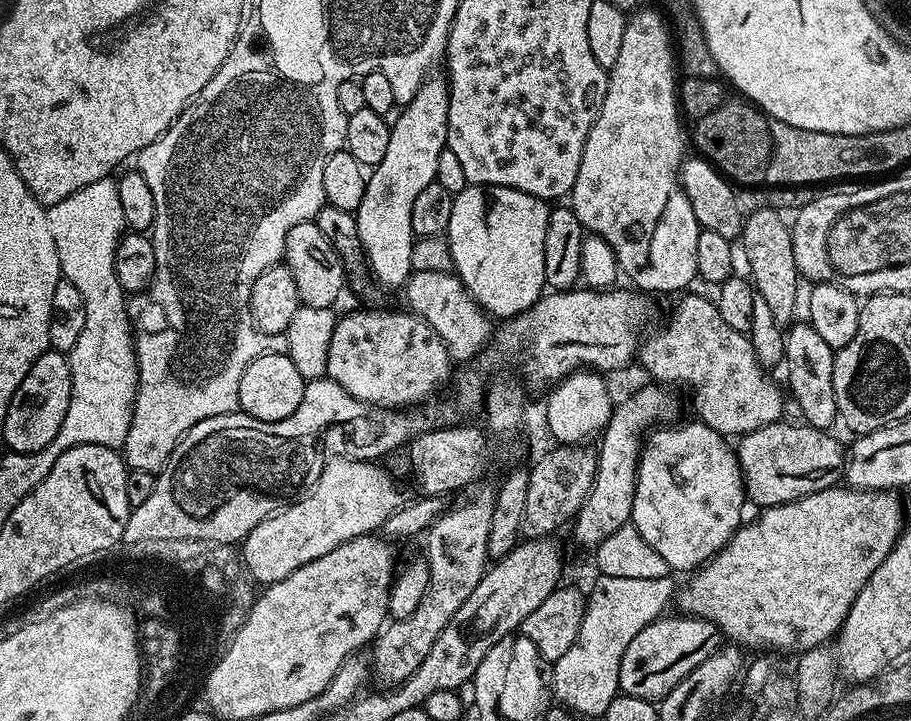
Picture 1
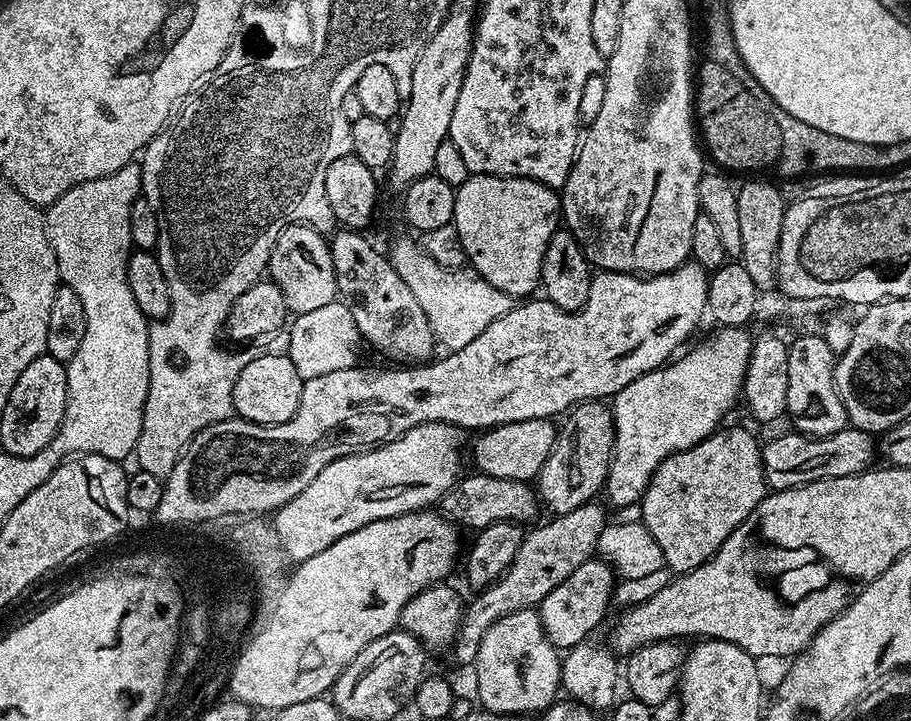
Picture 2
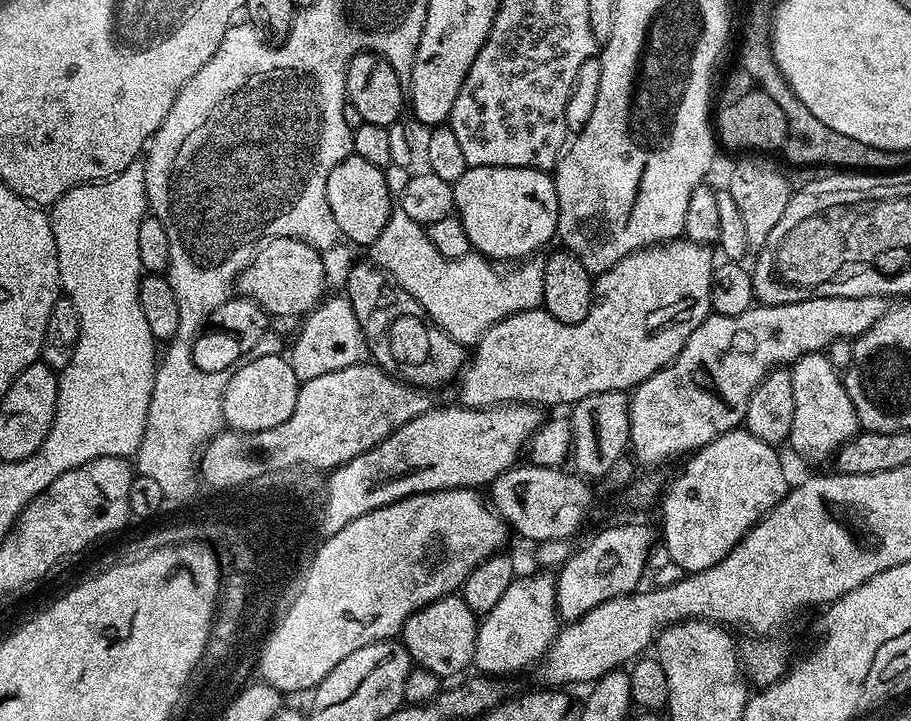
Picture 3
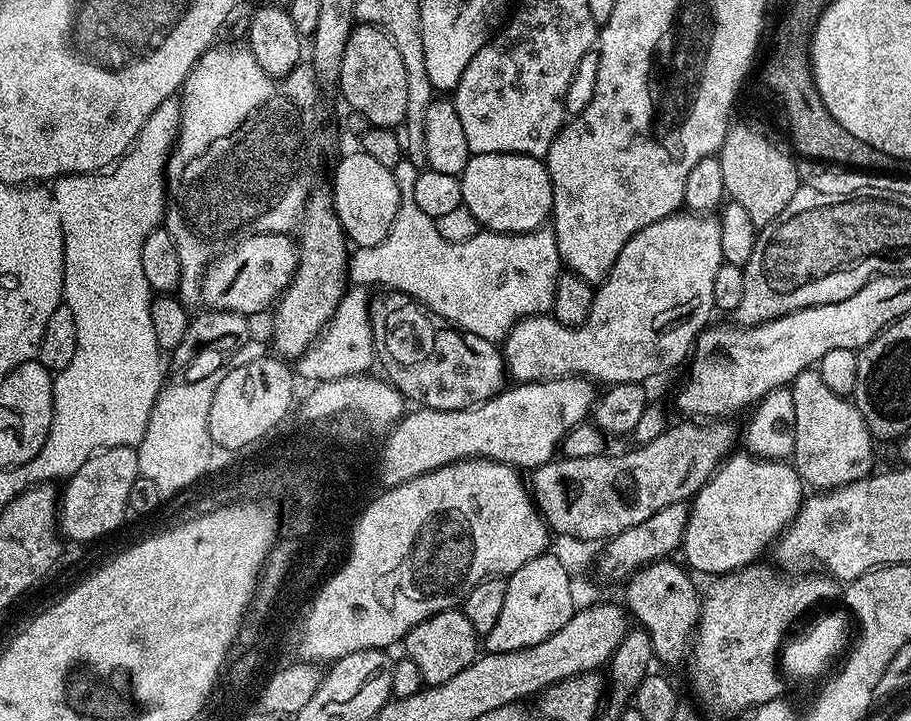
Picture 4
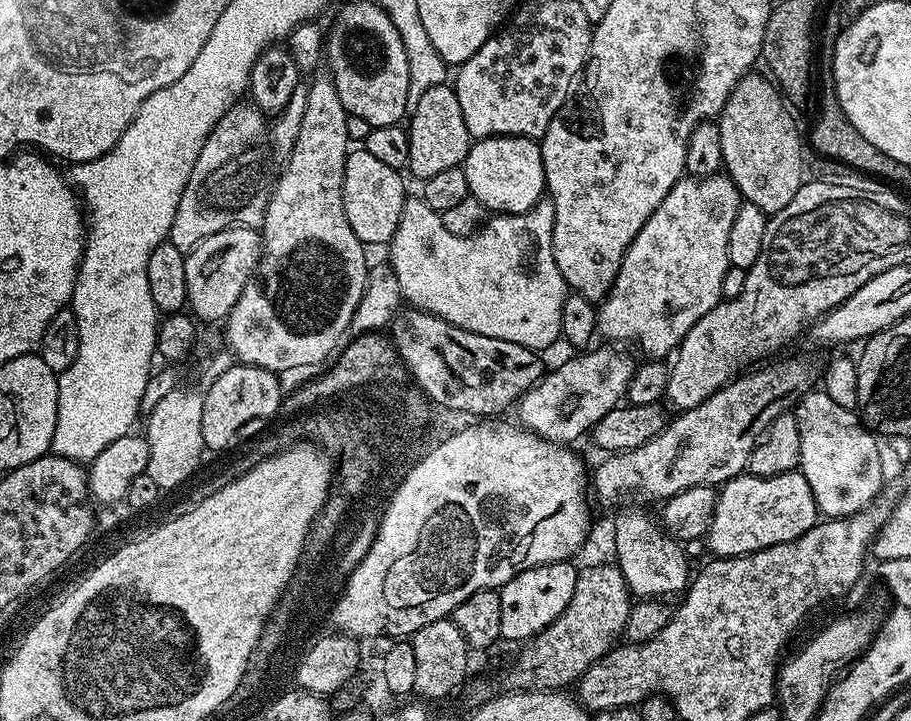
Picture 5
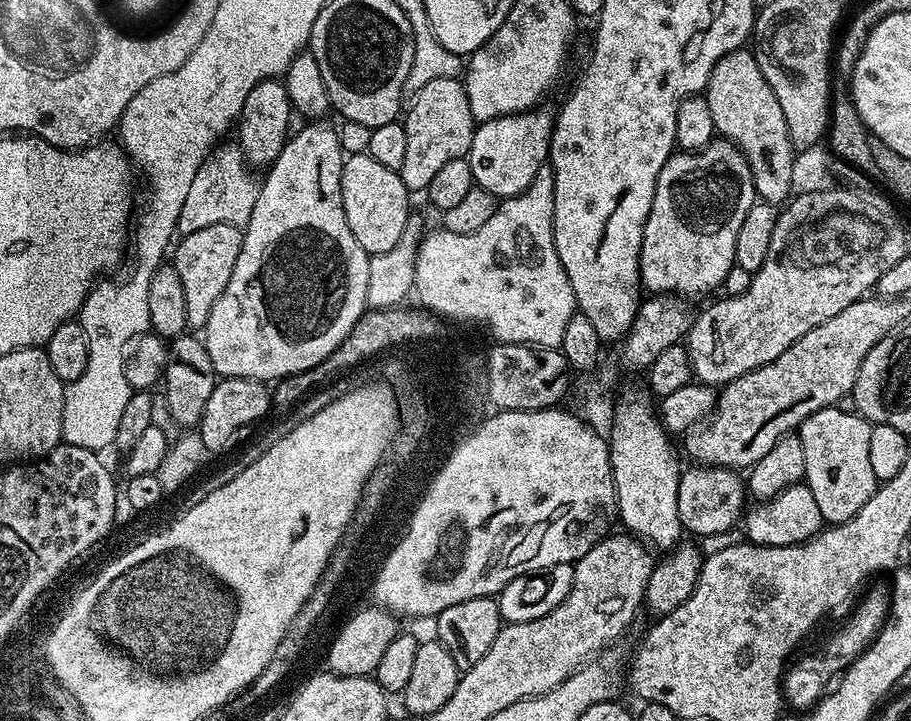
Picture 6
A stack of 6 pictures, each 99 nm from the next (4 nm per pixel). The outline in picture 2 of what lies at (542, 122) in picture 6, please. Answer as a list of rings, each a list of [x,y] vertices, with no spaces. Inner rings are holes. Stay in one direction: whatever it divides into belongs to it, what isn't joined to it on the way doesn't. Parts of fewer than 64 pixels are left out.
[[[469,175],[466,182],[462,182],[456,189],[456,201],[454,202],[454,214],[452,215],[452,223],[458,230],[458,238],[462,238],[462,246],[468,255],[468,264],[471,271],[477,272],[486,282],[490,282],[490,286],[494,286],[498,290],[502,290],[506,295],[513,298],[528,298],[533,295],[532,291],[537,291],[540,283],[540,271],[542,270],[542,258],[546,254],[546,246],[550,242],[550,238],[562,224],[562,213],[560,211],[560,197],[557,189],[548,188],[542,182],[534,182],[530,178],[522,178],[521,176],[477,176]]]

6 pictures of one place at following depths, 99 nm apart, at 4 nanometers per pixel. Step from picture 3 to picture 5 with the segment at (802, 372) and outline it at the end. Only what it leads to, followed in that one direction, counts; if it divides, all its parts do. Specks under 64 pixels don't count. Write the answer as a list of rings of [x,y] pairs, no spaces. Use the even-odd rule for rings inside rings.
[[[809,390],[799,397],[794,409],[798,430],[801,434],[801,458],[798,471],[810,482],[810,490],[816,499],[817,509],[825,517],[843,518],[853,516],[863,508],[869,507],[884,484],[884,464],[880,461],[880,448],[872,429],[864,426],[864,421],[853,409],[838,406],[830,394],[822,390]]]

